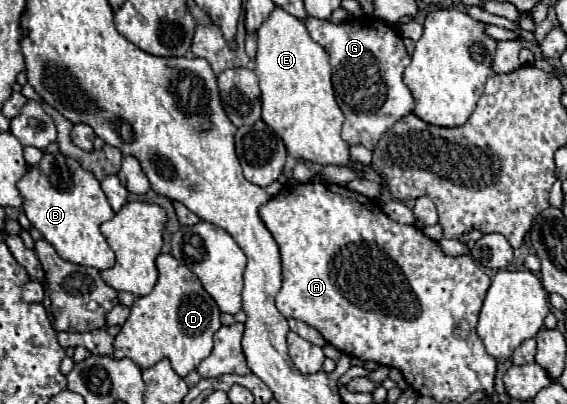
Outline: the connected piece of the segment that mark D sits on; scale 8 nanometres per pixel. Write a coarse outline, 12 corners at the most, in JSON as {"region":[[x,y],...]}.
{"region":[[159,254],[115,358],[163,356],[187,376],[213,350],[219,308],[199,278]]}

